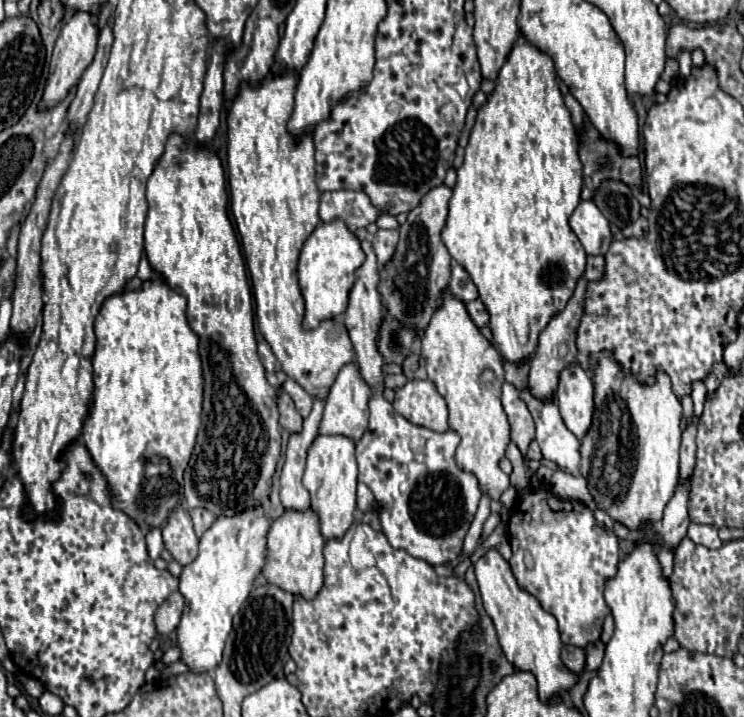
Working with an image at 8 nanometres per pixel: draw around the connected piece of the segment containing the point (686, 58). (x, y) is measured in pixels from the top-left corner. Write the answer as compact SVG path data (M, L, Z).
M682 52L682 54L678 56L678 64L680 64L682 80L688 80L690 74L692 74L692 60L690 60L690 54L688 54L688 52Z

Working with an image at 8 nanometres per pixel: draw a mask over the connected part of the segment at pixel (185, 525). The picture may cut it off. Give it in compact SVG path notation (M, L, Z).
M178 506L174 514L170 514L166 526L162 528L164 548L172 554L172 558L180 566L188 566L198 556L198 538L192 530L190 514L184 506Z

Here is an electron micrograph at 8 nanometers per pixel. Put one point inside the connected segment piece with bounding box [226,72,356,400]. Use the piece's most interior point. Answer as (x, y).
(273, 195)

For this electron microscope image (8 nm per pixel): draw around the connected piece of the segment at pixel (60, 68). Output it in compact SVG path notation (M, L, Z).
M74 12L68 16L66 24L62 26L62 32L56 40L52 62L50 62L50 74L48 74L48 84L44 90L44 98L40 102L42 108L52 108L58 104L68 90L78 82L86 66L90 66L94 54L96 54L96 40L98 40L98 16L92 12Z

